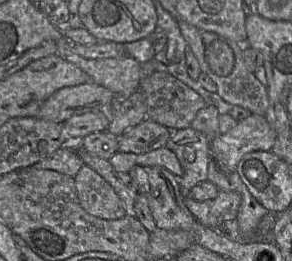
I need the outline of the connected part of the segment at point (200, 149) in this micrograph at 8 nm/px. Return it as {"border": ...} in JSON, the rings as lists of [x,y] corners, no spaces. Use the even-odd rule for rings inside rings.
{"border":[[[192,126],[185,129],[171,129],[171,136],[166,147],[175,153],[183,174],[179,183],[183,197],[197,201],[188,196],[197,184],[208,180],[209,165],[213,160],[209,139]]]}

